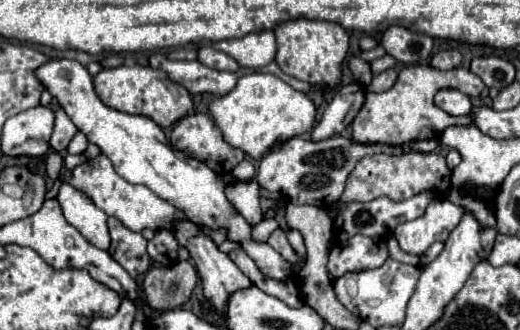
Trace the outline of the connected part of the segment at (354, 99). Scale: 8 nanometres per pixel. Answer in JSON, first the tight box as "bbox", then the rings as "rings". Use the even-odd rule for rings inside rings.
{"bbox":[312,83,366,141],"rings":[[[358,83],[340,87],[334,93],[334,99],[328,103],[320,123],[314,127],[312,139],[318,141],[318,139],[328,139],[332,135],[340,135],[346,129],[346,125],[360,111],[360,107],[364,103],[364,95],[366,95],[366,91]]]}

